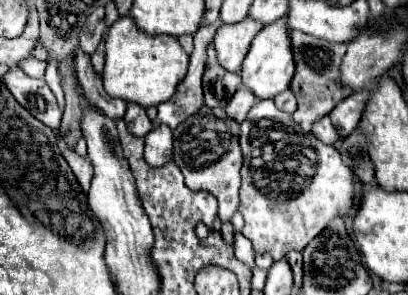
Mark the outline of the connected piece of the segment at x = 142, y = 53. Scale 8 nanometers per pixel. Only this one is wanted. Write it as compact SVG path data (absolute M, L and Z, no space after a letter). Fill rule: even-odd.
M119 18L107 32L105 38L105 70L103 86L111 98L123 98L141 106L157 106L167 102L175 92L179 82L187 74L189 56L181 48L179 40L173 36L151 36L137 30L133 18Z

